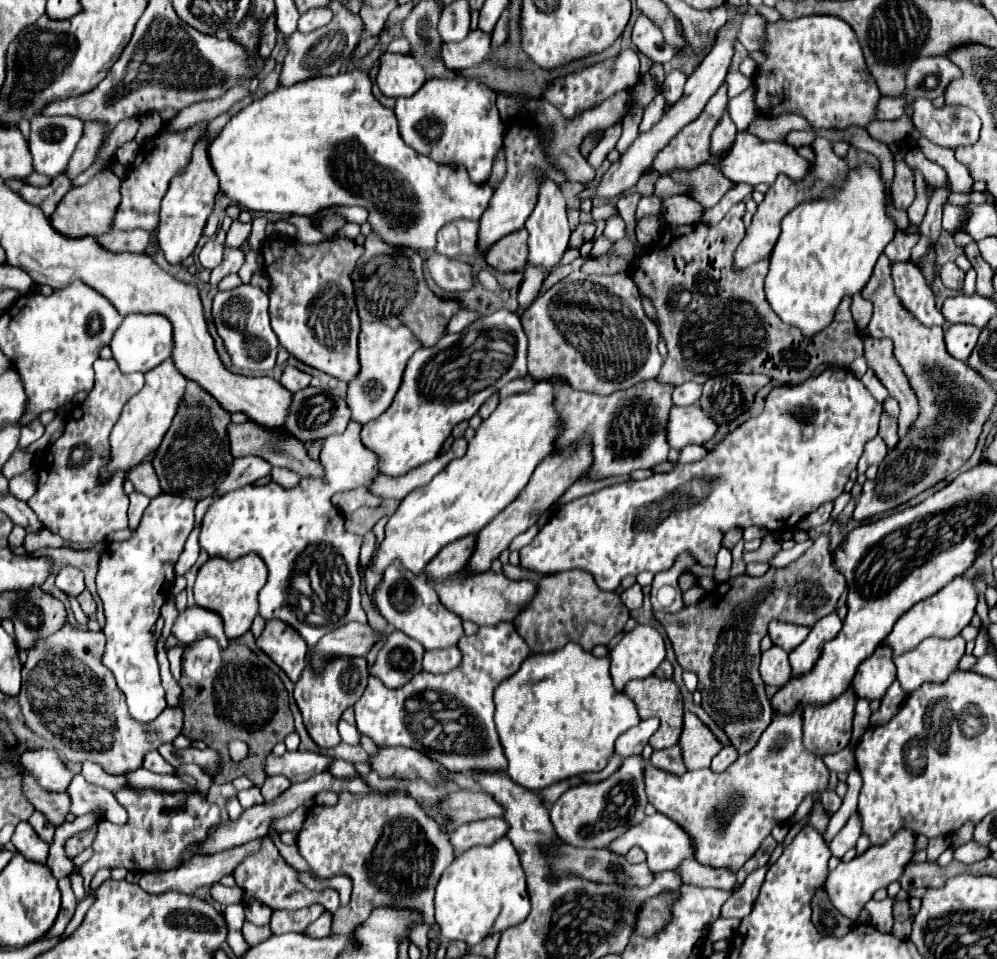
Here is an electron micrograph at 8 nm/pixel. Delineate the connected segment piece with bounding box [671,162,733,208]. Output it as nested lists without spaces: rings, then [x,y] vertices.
[[[711,162],[701,164],[695,168],[695,172],[671,172],[671,178],[679,184],[691,186],[691,198],[701,202],[705,208],[715,206],[723,194],[733,186],[731,180],[725,176],[719,176],[715,168],[711,168]]]

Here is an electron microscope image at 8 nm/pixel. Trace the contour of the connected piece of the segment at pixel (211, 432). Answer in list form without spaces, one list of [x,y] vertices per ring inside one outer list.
[[[187,380],[183,400],[179,400],[179,412],[153,458],[163,492],[179,492],[195,500],[213,494],[213,490],[223,482],[223,476],[227,476],[227,468],[233,464],[231,446],[227,440],[229,424],[231,412],[223,412],[223,408],[215,404],[215,398],[209,392],[203,392],[199,384]]]

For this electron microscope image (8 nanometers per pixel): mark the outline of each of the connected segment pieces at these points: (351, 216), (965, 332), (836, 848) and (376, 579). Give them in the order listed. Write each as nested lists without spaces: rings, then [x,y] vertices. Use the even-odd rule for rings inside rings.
[[[359,206],[352,207],[340,207],[337,208],[339,214],[343,214],[349,222],[357,222],[357,224],[365,224],[367,218],[369,218],[369,213],[365,208]]]
[[[955,324],[945,332],[945,344],[947,344],[947,352],[959,360],[967,360],[971,350],[977,344],[979,338],[979,328],[971,326],[971,324]]]
[[[853,814],[851,820],[848,820],[845,824],[845,828],[829,842],[833,856],[841,858],[847,850],[851,850],[857,844],[859,836],[861,836],[861,820],[857,814]]]
[[[371,560],[370,564],[368,565],[368,568],[365,573],[365,580],[366,580],[366,591],[367,594],[371,600],[371,604],[374,609],[376,609],[375,602],[374,602],[374,589],[375,587],[380,583],[382,579],[382,575],[373,571],[371,568],[371,564],[373,564],[373,561]]]

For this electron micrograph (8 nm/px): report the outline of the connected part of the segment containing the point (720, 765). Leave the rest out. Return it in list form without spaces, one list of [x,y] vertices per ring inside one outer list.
[[[727,746],[727,748],[723,748],[715,758],[713,758],[713,762],[711,762],[711,770],[713,772],[725,772],[727,770],[727,766],[731,764],[731,762],[735,762],[737,760],[737,750],[733,748],[733,746]]]

